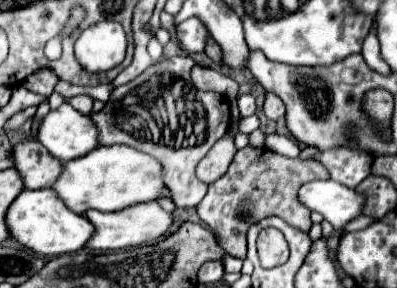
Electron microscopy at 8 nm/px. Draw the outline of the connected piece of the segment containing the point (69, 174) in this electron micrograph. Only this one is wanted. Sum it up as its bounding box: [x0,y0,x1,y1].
[52,144,168,214]

